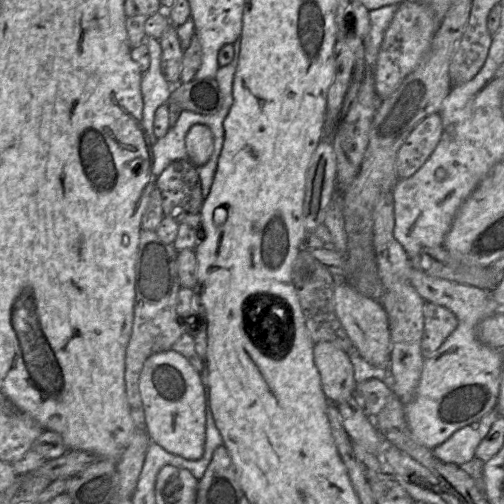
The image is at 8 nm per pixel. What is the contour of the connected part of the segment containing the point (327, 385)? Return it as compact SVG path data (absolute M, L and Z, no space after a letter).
M318 342L314 344L313 360L329 402L338 405L355 395L354 365L345 351L331 342Z

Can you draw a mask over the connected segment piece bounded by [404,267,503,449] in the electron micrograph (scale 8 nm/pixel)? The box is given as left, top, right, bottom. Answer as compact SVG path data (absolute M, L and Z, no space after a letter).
M414 267L410 281L424 301L449 309L458 320L455 330L437 351L431 357L424 358L415 396L404 406L412 436L421 445L434 449L457 430L478 421L496 407L503 366L501 349L483 344L477 336L477 327L484 318L502 307L497 305L488 291L435 278Z

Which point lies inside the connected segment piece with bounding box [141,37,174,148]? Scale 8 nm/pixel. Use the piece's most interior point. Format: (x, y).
(156, 90)

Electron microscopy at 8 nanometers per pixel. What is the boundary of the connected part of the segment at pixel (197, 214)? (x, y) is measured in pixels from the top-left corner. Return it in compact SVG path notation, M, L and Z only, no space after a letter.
M176 160L156 178L165 217L179 223L200 226L204 201L197 166L190 160Z

